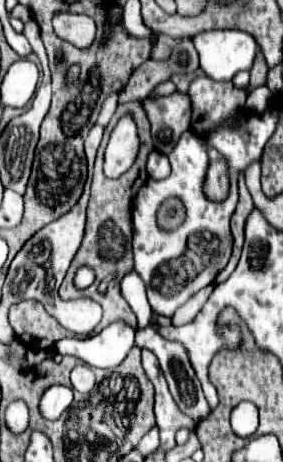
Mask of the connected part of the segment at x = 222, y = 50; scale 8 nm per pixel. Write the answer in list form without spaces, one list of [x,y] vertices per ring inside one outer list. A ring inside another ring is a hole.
[[[209,30],[209,32],[197,34],[193,38],[193,44],[195,44],[199,58],[201,58],[201,70],[211,80],[217,80],[217,82],[231,80],[241,70],[251,70],[253,60],[255,60],[255,52],[257,52],[255,38],[243,30]]]

